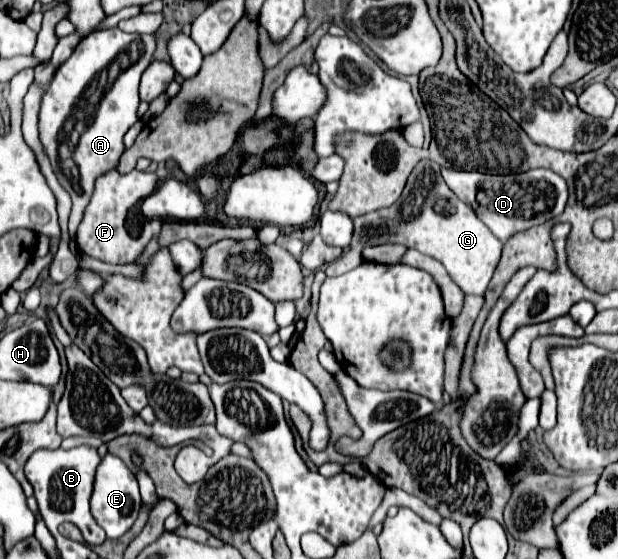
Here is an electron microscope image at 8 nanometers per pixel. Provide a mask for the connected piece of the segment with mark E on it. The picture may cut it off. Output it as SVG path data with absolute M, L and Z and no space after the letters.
M107 453L101 459L97 467L97 475L95 475L95 487L91 495L93 519L105 529L109 539L119 539L135 523L139 507L141 507L141 495L139 495L139 485L137 485L135 475L127 469L127 465L119 457Z

